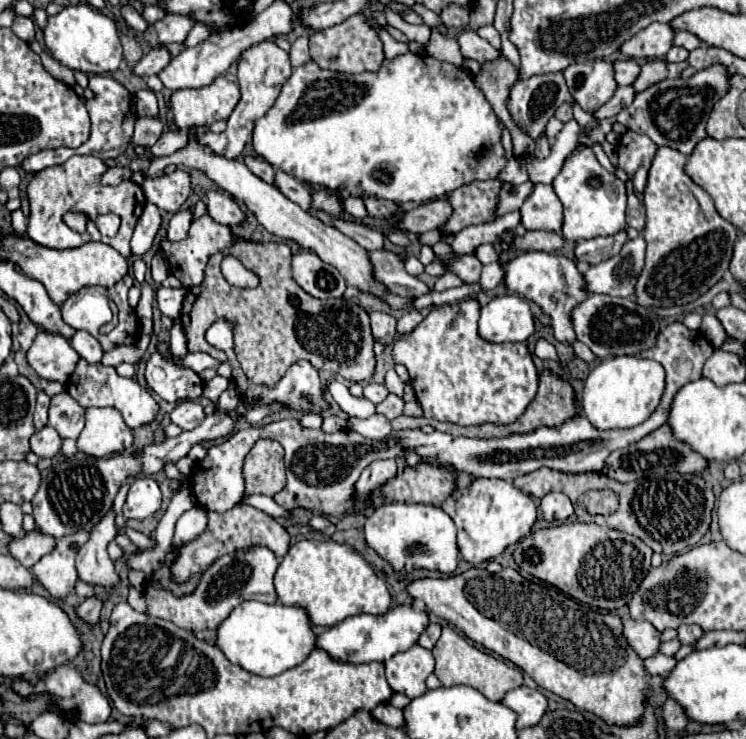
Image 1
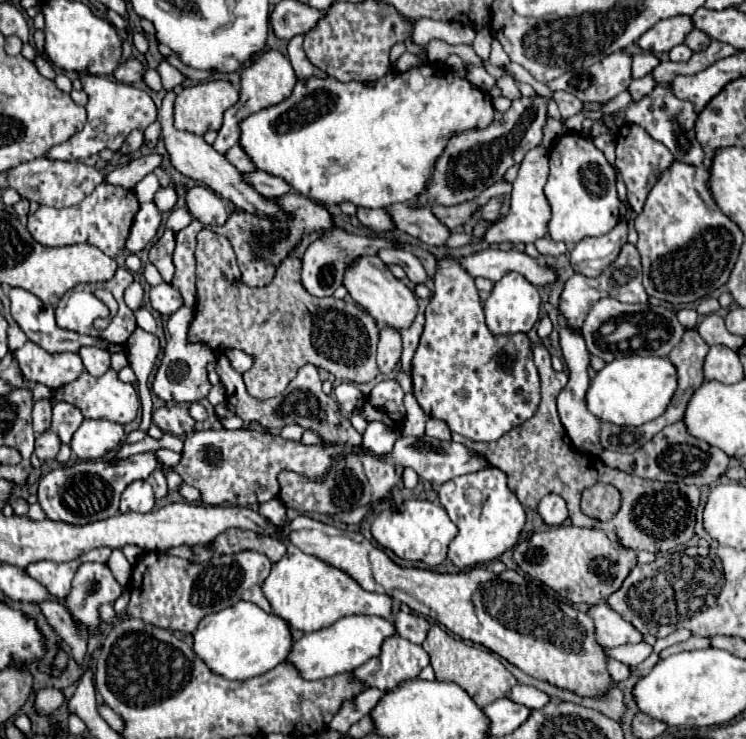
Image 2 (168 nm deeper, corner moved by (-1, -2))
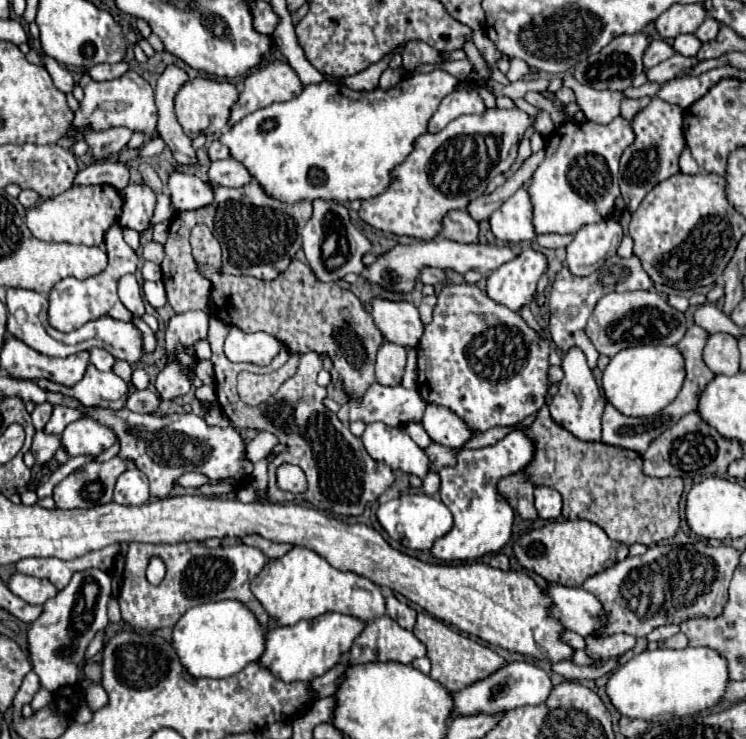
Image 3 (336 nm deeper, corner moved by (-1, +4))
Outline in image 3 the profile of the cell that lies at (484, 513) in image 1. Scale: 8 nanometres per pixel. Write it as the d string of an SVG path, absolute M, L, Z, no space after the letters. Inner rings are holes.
M513 431L493 447L483 449L461 449L455 467L439 471L441 489L439 497L451 511L455 525L453 529L437 539L431 553L441 561L473 561L487 553L499 551L511 539L511 527L515 511L497 491L499 479L517 473L533 457L533 441L523 431Z

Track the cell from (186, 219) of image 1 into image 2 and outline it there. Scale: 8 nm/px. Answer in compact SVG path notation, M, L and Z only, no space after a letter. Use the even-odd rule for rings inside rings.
M167 229L163 233L163 237L149 249L149 261L159 269L165 283L169 283L173 279L175 272L172 260L173 247L175 247L175 237L173 235L175 233Z

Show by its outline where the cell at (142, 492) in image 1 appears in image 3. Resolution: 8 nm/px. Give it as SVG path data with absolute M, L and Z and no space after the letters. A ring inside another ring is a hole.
M129 467L117 479L113 501L119 505L143 505L149 501L149 481L137 467Z

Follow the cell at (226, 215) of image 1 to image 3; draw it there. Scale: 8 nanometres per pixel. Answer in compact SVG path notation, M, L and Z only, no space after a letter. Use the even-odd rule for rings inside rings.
M173 173L169 177L169 195L177 211L201 209L213 203L213 189L195 175Z

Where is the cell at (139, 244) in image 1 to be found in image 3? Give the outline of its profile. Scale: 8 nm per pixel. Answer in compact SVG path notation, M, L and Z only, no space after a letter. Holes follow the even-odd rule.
M129 185L121 189L121 195L123 195L123 213L119 225L143 233L151 225L155 209L153 189L149 185Z

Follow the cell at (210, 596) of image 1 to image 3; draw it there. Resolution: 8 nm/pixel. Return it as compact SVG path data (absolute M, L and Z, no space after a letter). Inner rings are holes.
M131 543L129 553L125 555L125 575L119 593L119 605L123 621L135 629L155 631L161 627L173 627L183 613L195 605L207 601L237 599L245 603L259 619L263 627L269 623L269 613L251 593L251 581L259 575L267 557L263 551L249 545L229 545L207 549L201 543L177 543L177 545L149 545L149 543ZM151 557L159 557L167 573L159 585L151 585L145 577L147 563Z

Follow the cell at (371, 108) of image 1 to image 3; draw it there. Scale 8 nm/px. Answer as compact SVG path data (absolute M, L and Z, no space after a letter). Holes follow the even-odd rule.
M443 69L429 73L413 73L403 77L391 89L353 91L341 83L311 83L305 85L299 97L283 103L271 103L243 117L231 129L219 135L219 141L229 147L231 157L241 161L249 173L273 195L285 203L297 203L301 199L325 199L347 203L353 199L371 199L387 191L393 183L393 169L401 165L415 149L417 137L427 133L427 123L437 111L443 97L451 95L459 85L459 79Z

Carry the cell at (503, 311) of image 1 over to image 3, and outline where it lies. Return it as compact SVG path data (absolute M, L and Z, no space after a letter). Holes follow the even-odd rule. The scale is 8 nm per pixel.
M525 249L517 259L503 263L497 271L489 275L487 295L495 303L509 307L511 311L529 307L535 299L537 281L545 273L545 269L545 255L535 249Z

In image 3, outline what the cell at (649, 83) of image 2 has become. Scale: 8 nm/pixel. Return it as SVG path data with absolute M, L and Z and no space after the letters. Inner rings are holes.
M675 53L671 59L667 59L667 61L655 65L655 67L647 69L645 75L647 75L647 81L665 83L665 81L681 75L687 65L695 65L695 63L697 63L695 57L683 57L683 55L677 55L677 53Z

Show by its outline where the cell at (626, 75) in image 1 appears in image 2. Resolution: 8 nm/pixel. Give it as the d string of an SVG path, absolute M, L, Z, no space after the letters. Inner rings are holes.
M639 53L633 57L633 77L639 79L639 77L645 77L649 75L657 65L661 63L661 59L653 53Z

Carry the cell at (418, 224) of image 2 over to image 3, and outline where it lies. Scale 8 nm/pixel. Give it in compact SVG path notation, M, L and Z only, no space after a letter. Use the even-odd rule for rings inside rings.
M449 211L441 219L439 235L457 243L475 243L479 239L479 225L469 217L467 211Z

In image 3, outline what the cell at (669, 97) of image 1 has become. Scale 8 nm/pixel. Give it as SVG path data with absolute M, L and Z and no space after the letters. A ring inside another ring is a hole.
M689 147L683 149L683 153L681 153L681 157L679 157L679 167L681 167L683 173L699 173L699 165L697 165L697 161L693 159Z

